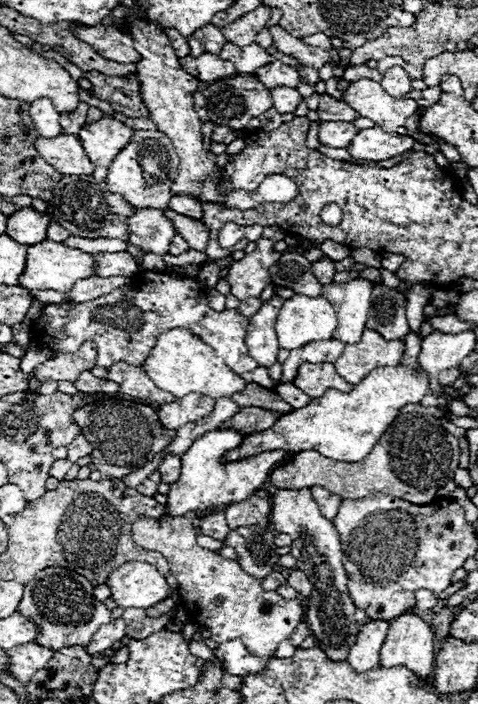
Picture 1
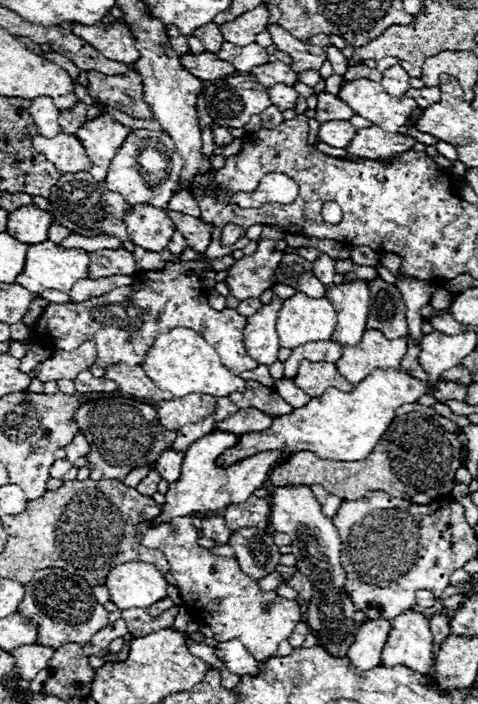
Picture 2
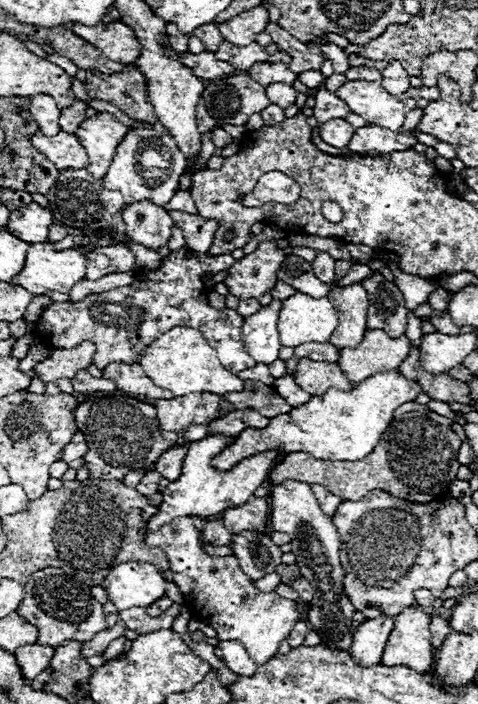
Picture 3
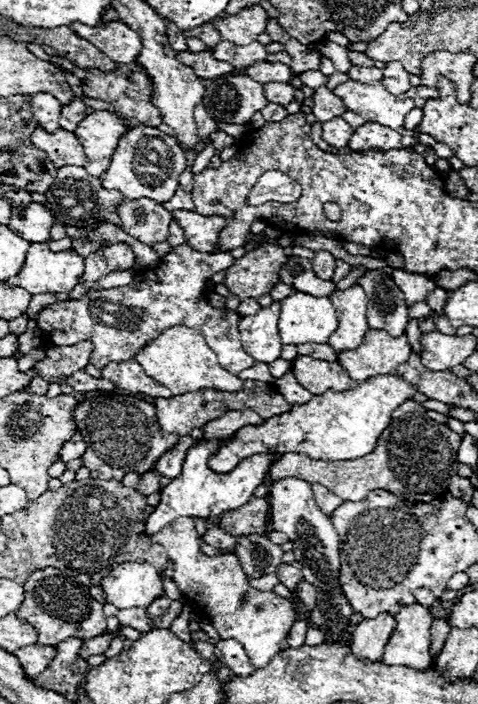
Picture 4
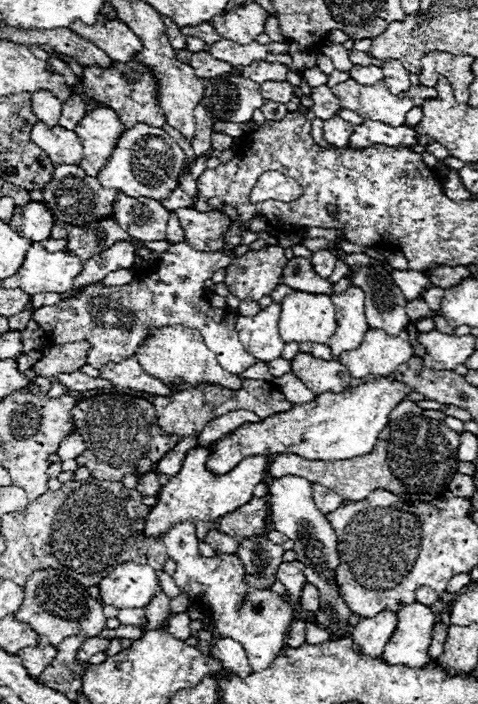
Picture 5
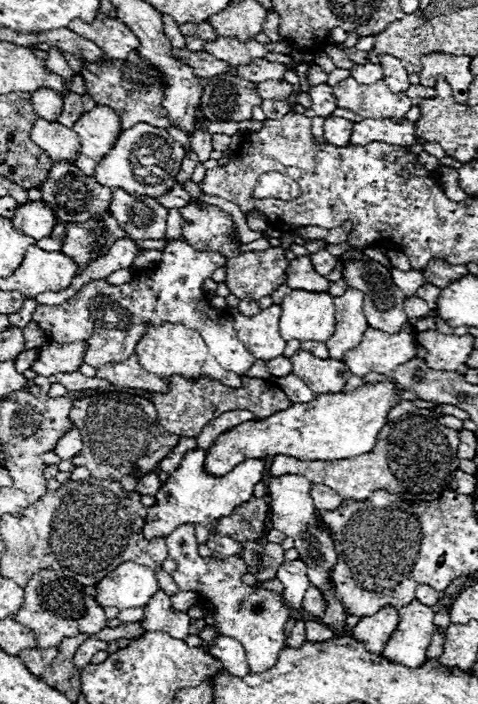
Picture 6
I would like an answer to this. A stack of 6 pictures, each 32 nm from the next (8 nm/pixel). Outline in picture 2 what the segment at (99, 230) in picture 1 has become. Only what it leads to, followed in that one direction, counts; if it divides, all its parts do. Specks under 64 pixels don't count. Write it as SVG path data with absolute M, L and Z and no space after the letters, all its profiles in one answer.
M88 172L80 174L62 174L58 184L52 188L50 208L54 222L68 228L72 234L80 236L116 236L122 242L128 240L126 232L126 212L132 206L118 192L110 192L104 182L96 182Z

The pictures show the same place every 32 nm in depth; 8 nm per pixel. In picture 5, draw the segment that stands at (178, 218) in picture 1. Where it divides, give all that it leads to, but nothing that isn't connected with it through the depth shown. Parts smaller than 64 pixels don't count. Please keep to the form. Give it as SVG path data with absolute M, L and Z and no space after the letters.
M182 208L176 210L176 216L180 218L180 226L184 230L186 242L194 250L210 252L210 250L224 250L226 254L232 256L232 250L224 246L222 242L222 232L230 226L230 218L220 212L210 212L202 214L196 212L194 208Z

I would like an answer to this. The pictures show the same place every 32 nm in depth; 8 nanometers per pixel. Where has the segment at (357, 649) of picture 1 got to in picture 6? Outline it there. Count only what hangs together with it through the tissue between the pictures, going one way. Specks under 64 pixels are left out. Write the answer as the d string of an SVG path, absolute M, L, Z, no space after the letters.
M382 608L374 616L364 616L352 630L352 638L366 644L372 654L382 654L384 644L392 636L398 624L398 612L394 608Z

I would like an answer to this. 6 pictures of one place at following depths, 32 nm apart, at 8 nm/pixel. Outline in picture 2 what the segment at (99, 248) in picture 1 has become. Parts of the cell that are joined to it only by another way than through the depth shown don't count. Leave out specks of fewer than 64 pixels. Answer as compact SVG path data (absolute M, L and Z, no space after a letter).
M68 236L66 240L62 240L64 248L80 248L84 252L98 252L98 250L114 250L114 248L124 248L124 242L118 238L110 238L110 236L96 236L96 238L86 238L86 236Z

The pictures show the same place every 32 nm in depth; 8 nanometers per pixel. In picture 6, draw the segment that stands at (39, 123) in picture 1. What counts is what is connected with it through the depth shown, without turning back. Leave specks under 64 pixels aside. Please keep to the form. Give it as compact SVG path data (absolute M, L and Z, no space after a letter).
M40 88L38 92L32 92L32 106L40 118L54 122L62 112L62 98L56 92L50 92L48 88Z

